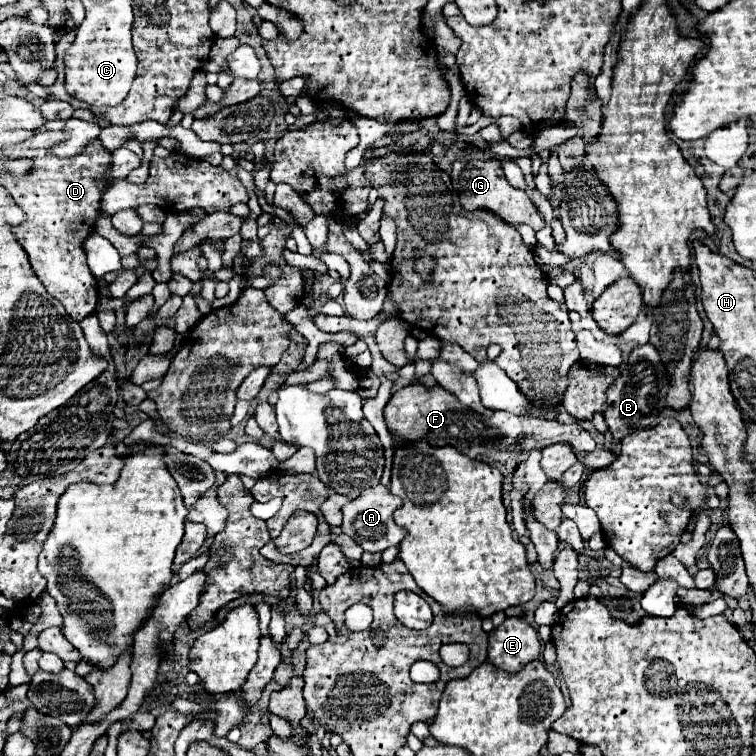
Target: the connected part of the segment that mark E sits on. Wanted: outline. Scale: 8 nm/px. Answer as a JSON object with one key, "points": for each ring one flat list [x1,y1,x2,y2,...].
{"points":[[507,618,489,634,487,662,505,672,519,672,527,662,533,662,539,656,539,636,525,618]]}

